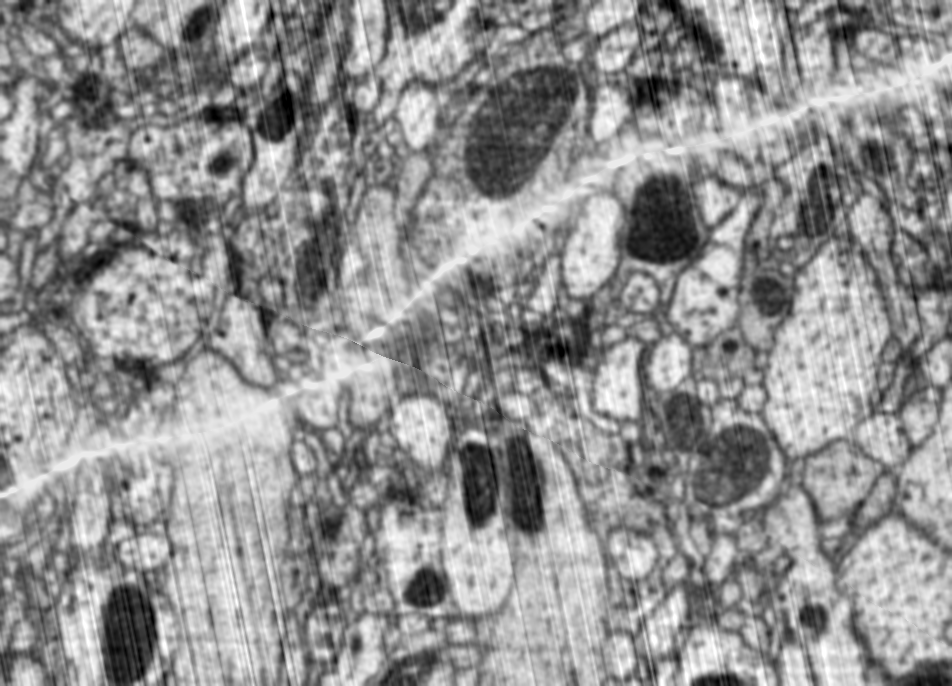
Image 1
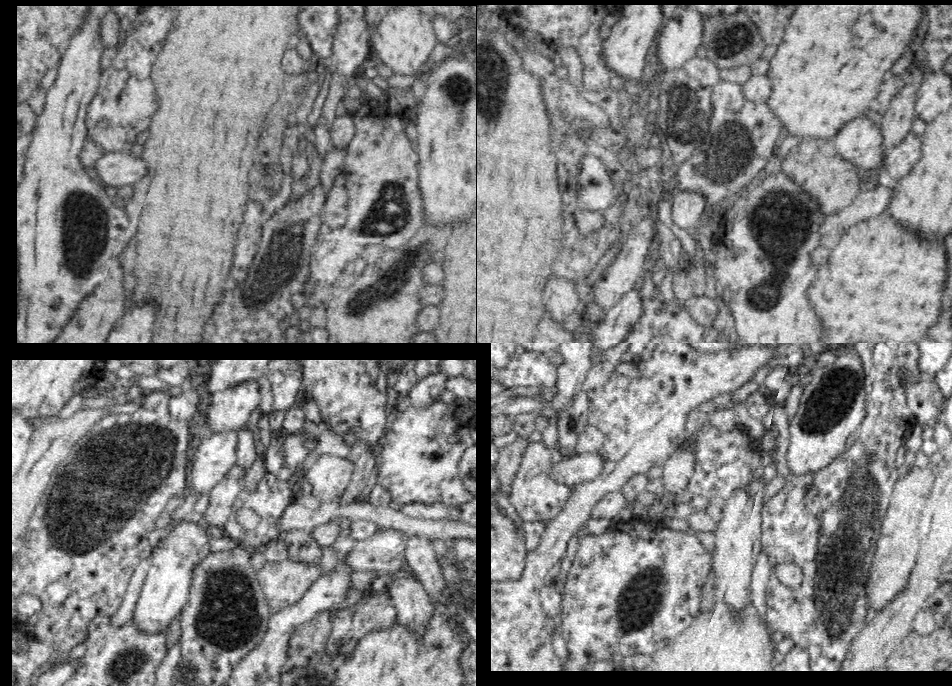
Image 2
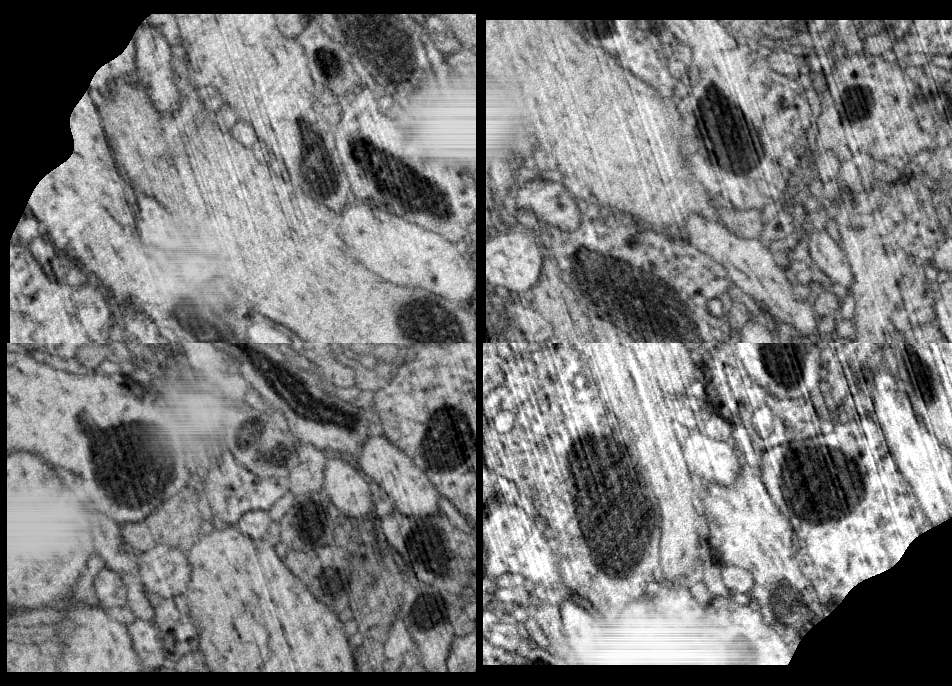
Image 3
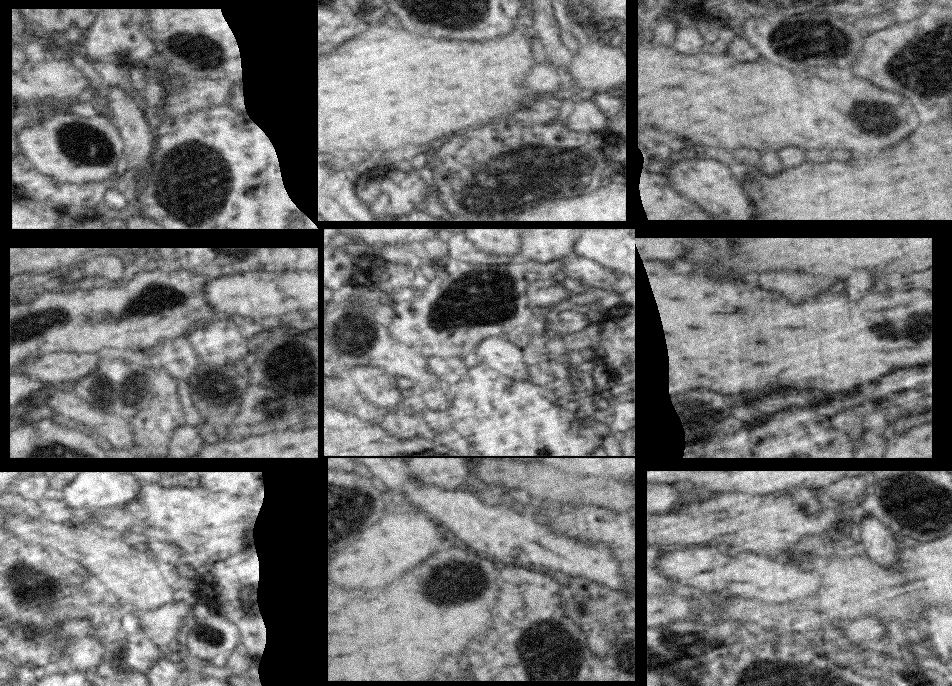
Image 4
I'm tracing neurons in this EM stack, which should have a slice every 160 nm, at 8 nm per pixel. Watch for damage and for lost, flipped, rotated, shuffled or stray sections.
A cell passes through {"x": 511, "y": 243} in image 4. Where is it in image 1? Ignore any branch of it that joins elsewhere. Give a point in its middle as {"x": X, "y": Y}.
{"x": 612, "y": 105}

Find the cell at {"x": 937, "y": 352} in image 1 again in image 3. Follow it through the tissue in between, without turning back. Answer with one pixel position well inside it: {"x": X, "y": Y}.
{"x": 148, "y": 645}

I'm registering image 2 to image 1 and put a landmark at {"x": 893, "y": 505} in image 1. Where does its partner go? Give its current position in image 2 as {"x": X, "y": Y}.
{"x": 874, "y": 222}

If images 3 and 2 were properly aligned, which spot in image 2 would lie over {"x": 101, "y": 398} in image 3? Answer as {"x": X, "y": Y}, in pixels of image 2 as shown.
{"x": 742, "y": 278}

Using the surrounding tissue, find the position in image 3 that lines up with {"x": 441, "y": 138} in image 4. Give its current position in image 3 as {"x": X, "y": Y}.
{"x": 622, "y": 218}

